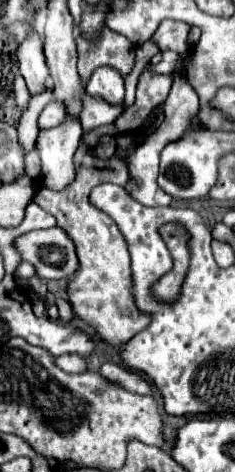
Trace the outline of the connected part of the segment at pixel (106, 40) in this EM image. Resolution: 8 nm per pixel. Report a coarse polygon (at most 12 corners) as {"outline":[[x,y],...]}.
{"outline":[[104,27],[95,41],[76,38],[77,69],[88,81],[102,65],[126,77],[136,47]]}

